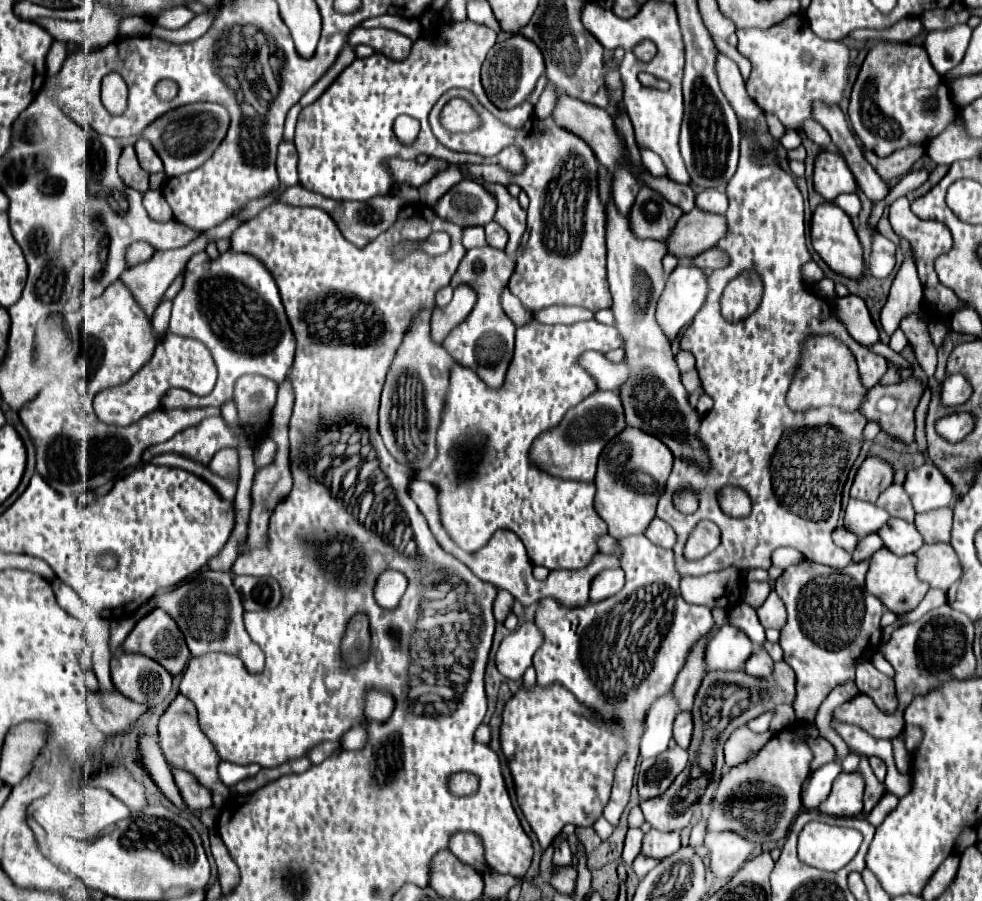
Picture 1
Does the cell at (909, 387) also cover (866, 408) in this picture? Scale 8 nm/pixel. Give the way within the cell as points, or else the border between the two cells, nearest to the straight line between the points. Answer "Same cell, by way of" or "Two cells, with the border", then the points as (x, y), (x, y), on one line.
Same cell, by way of (878, 394), (873, 402)

